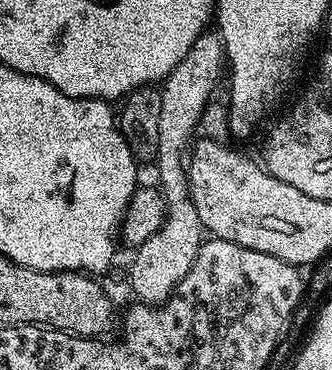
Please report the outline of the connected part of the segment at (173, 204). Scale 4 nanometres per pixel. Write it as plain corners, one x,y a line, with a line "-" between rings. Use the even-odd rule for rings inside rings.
208,30
202,32
193,42
189,54
181,58
181,62
167,75
167,79
161,84
161,123
157,130
159,135
159,155
157,165
159,164
158,187
163,194
163,200
167,203
167,219
163,221
161,230
153,234
143,244
134,249
135,257
131,260
131,288
135,291
134,299
136,301
158,306
168,299
174,293
175,287
189,274
193,262
199,253
199,247
202,246
205,239
205,229
201,218
197,218
197,206
193,206
191,201
191,187
187,181
187,164
185,161
189,156
189,149
197,136
197,129
201,122
202,111
216,95
215,87
219,84
219,75
225,72
225,53
223,50
223,38
218,31

